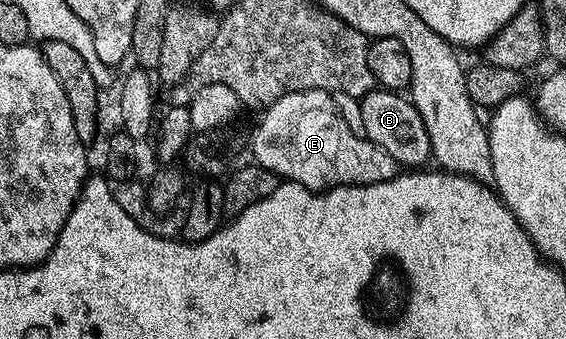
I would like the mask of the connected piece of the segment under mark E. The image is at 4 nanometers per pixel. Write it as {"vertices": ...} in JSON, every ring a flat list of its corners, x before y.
{"vertices":[[301,90,285,94,262,113,255,133,249,136,250,158,284,181,327,190,349,184,376,184,399,175,401,166,381,146,366,136,353,134,341,118,335,97,325,90]]}

